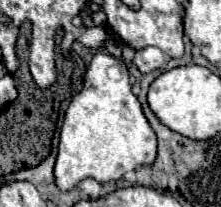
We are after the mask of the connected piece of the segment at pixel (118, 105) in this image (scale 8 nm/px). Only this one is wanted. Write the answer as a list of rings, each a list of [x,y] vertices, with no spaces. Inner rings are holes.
[[[97,53],[91,59],[91,65],[85,73],[85,85],[83,91],[73,97],[65,121],[61,127],[61,139],[59,139],[59,155],[55,161],[55,183],[61,191],[75,189],[79,181],[91,177],[99,183],[107,181],[117,181],[121,179],[127,171],[133,171],[141,165],[151,165],[157,155],[157,137],[149,125],[149,121],[143,115],[139,99],[131,93],[131,83],[129,83],[129,73],[127,67],[121,59],[109,55],[109,53]]]

